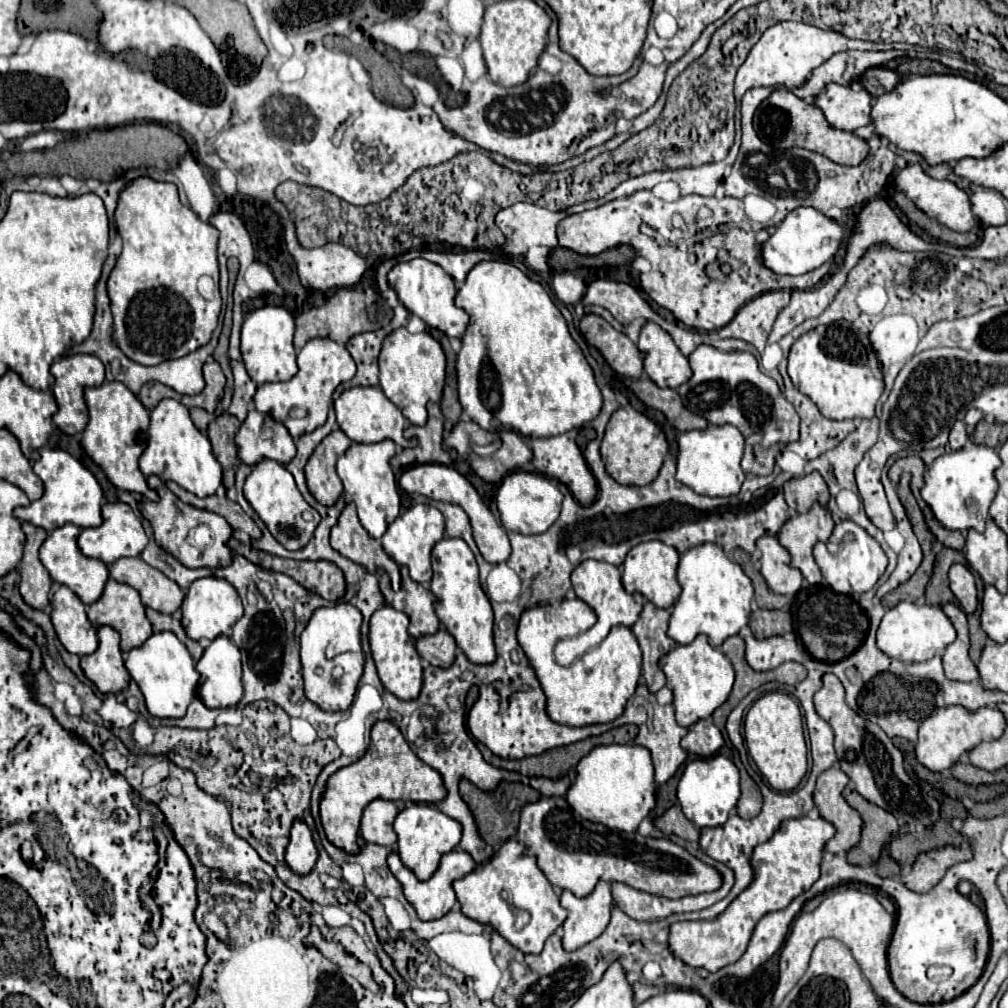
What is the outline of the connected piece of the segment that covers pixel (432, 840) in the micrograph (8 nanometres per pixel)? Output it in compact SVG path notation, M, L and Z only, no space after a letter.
M412 803L410 807L404 807L394 821L394 831L398 835L398 855L402 863L420 879L426 881L432 877L432 873L438 869L440 857L448 851L452 851L462 837L462 825L442 811L424 805L424 803Z

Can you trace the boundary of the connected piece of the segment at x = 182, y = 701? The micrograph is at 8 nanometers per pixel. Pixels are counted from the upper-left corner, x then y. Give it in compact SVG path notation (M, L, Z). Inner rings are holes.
M172 631L154 633L150 639L144 641L144 645L132 649L126 659L126 669L140 687L146 709L150 711L152 717L178 719L186 715L188 705L196 697L200 675L194 669L194 661L188 649L184 647L184 643L180 643L180 639Z

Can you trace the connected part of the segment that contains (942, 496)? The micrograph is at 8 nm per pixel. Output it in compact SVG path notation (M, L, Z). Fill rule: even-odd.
M968 443L962 451L952 451L940 455L924 473L924 489L922 499L932 507L936 519L946 529L976 529L983 533L986 528L986 521L989 519L989 508L996 491L998 483L994 479L994 471L1002 465L998 451L986 445ZM968 501L972 501L974 507L968 507Z

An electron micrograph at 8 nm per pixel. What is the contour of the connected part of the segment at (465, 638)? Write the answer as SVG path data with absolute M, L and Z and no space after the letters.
M442 539L442 541L438 541L434 545L434 549L432 549L432 569L434 569L432 593L436 597L434 599L434 611L436 611L438 619L446 625L446 629L450 631L450 635L456 639L458 647L464 651L464 655L472 663L494 663L496 651L494 651L494 639L492 639L492 625L494 625L492 605L490 605L486 593L480 587L478 565L476 565L474 553L466 545L466 541L464 539Z

